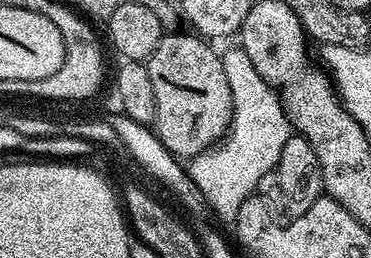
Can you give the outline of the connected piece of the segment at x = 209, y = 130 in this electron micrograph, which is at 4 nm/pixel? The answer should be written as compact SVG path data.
M173 30L165 35L147 63L155 90L156 136L173 156L192 158L213 147L229 131L233 95L231 86L227 86L223 59L213 49L216 47L208 39L181 31Z

